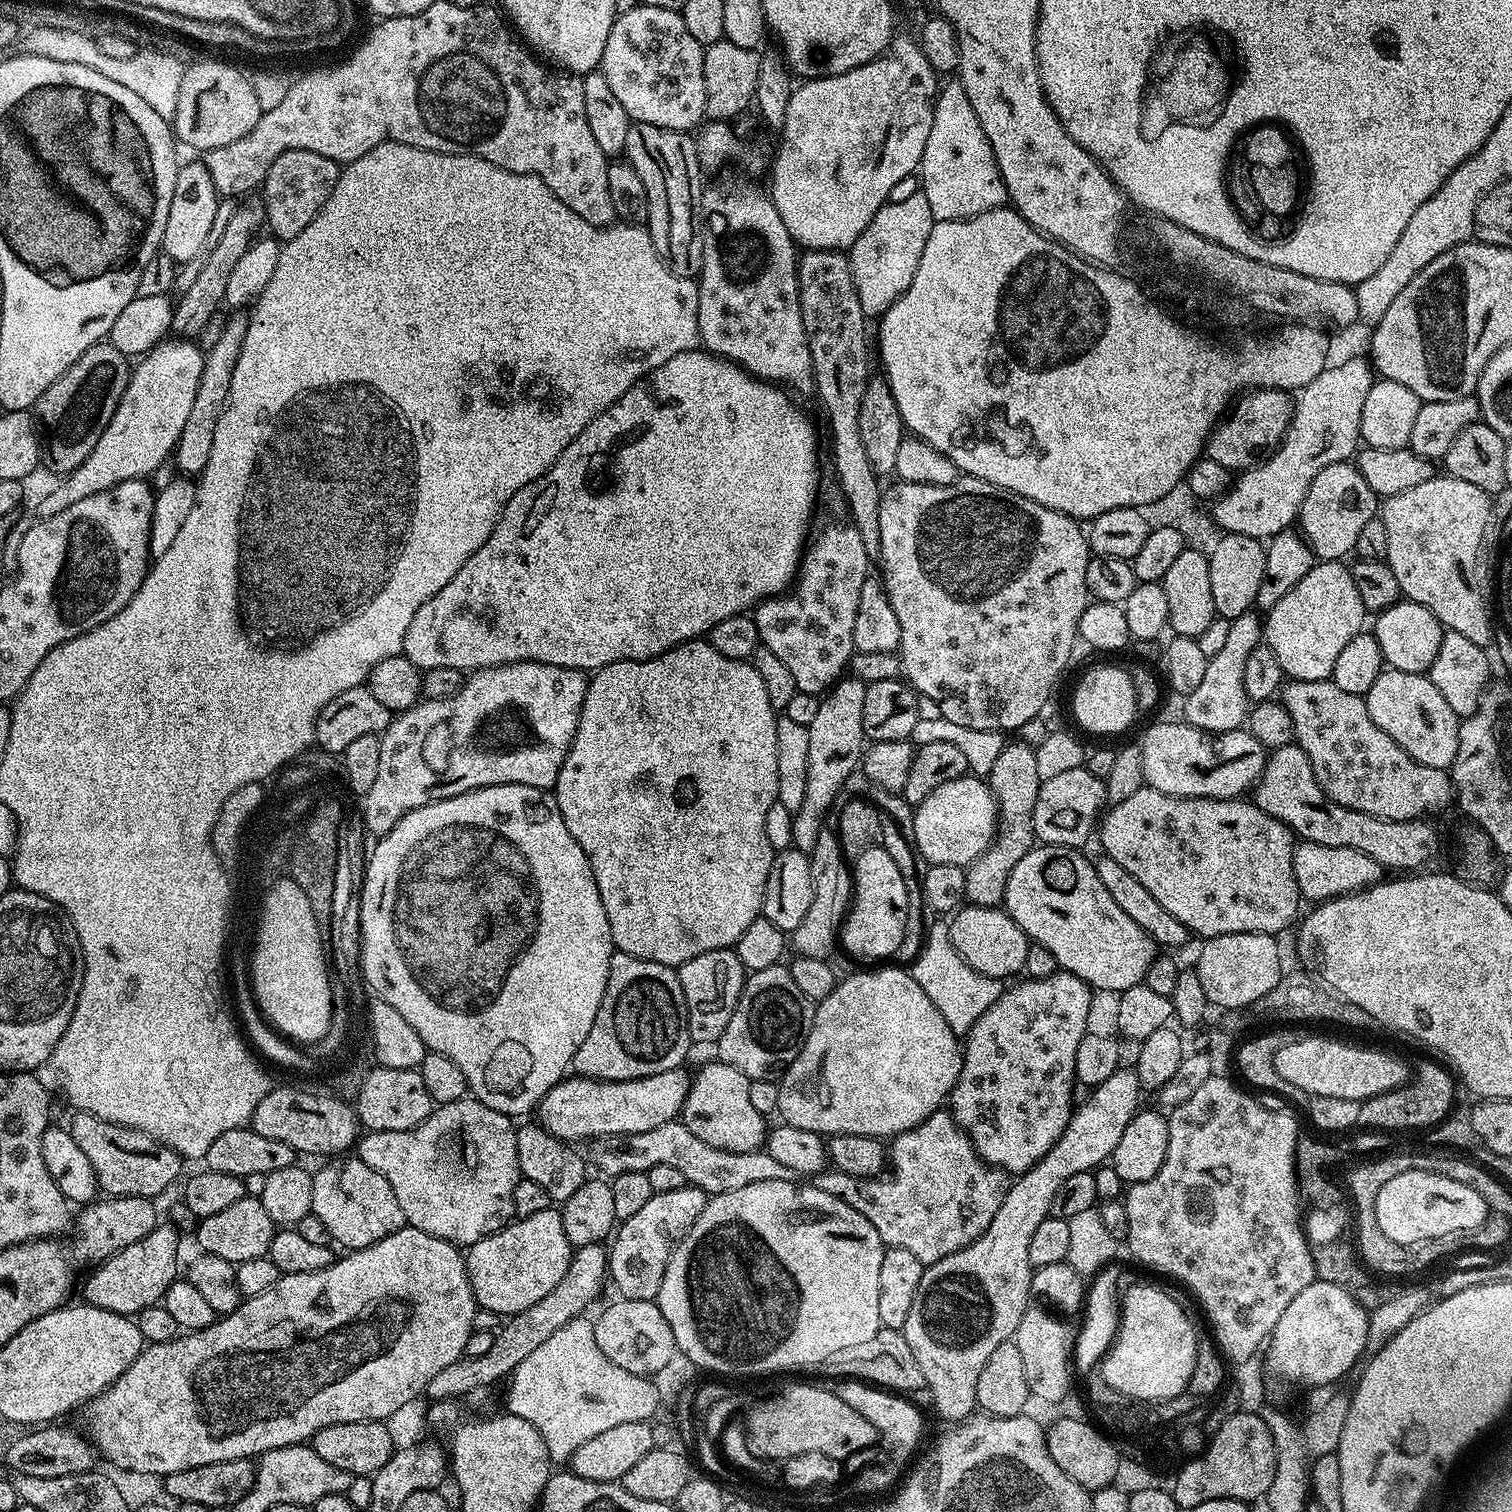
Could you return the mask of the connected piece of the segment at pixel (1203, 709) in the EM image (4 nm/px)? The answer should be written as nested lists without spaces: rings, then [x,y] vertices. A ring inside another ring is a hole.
[[[1251,611],[1231,621],[1232,625],[1222,650],[1208,657],[1206,674],[1202,677],[1201,684],[1183,701],[1183,719],[1195,728],[1201,728],[1204,732],[1229,732],[1241,727],[1247,721],[1250,701],[1246,694],[1246,682],[1243,681],[1246,662],[1250,650],[1254,650],[1262,643],[1262,620],[1256,615],[1255,611]]]

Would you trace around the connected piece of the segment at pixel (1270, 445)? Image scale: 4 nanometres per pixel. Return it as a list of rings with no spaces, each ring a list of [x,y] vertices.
[[[1254,388],[1245,391],[1208,435],[1207,459],[1218,462],[1218,466],[1226,466],[1232,474],[1259,466],[1283,442],[1292,421],[1293,407],[1293,393],[1283,388]]]

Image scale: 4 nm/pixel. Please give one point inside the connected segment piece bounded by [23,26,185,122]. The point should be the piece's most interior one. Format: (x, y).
(155, 76)

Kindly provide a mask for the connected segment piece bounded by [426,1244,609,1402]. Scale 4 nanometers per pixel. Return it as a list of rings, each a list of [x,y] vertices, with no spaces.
[[[591,1244],[575,1249],[562,1282],[558,1282],[558,1286],[554,1286],[554,1290],[546,1294],[546,1298],[534,1302],[530,1310],[522,1310],[511,1317],[493,1335],[490,1350],[486,1350],[486,1354],[465,1355],[455,1360],[450,1366],[446,1366],[446,1370],[434,1374],[434,1378],[430,1378],[428,1383],[427,1399],[430,1398],[429,1401],[432,1402],[449,1402],[448,1400],[454,1399],[455,1396],[468,1396],[479,1388],[488,1388],[491,1384],[498,1383],[500,1379],[503,1381],[511,1377],[518,1362],[524,1361],[530,1353],[538,1350],[538,1346],[542,1346],[542,1342],[546,1342],[550,1334],[562,1330],[566,1322],[585,1315],[589,1311],[587,1308],[595,1302],[600,1287],[606,1284],[608,1279],[608,1248],[604,1244]]]

